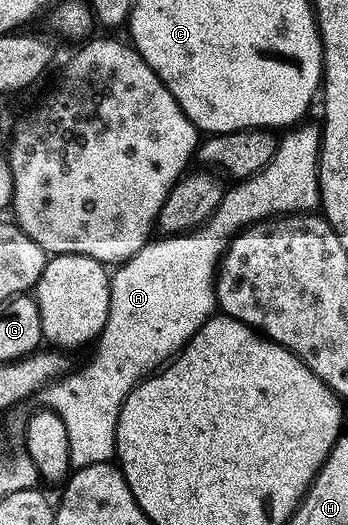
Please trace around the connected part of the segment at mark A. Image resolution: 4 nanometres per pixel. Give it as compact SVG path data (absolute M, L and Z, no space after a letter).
M290 132L286 134L289 135L286 139L284 137L280 140L277 156L265 170L251 179L238 182L234 191L233 188L226 190L225 200L205 226L189 232L188 235L161 237L150 241L134 259L120 264L112 272L109 324L105 326L105 332L96 344L98 347L93 360L77 372L74 370L57 382L50 383L39 395L40 406L63 417L63 425L67 425L74 468L87 469L91 465L113 463L117 459L117 426L127 397L141 382L180 355L199 329L216 314L217 272L229 242L245 228L254 227L264 219L275 219L278 215L304 215L320 208L321 145L317 141L309 143L308 135L299 132Z

